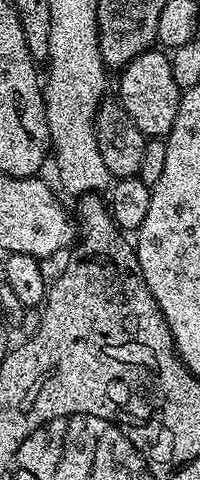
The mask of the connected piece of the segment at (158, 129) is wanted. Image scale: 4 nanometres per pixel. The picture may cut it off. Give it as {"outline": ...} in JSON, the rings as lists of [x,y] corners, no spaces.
{"outline":[[[149,50],[138,58],[134,58],[119,73],[120,104],[130,114],[134,126],[146,138],[164,138],[174,126],[174,118],[178,118],[178,106],[182,90],[178,82],[174,82],[171,59],[163,51]]]}

